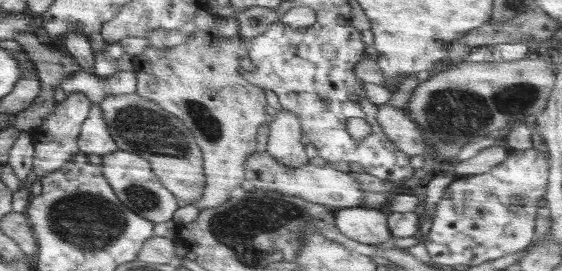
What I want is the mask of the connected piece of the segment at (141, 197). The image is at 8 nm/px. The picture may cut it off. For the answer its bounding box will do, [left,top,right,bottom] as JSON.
[101,149,179,223]

